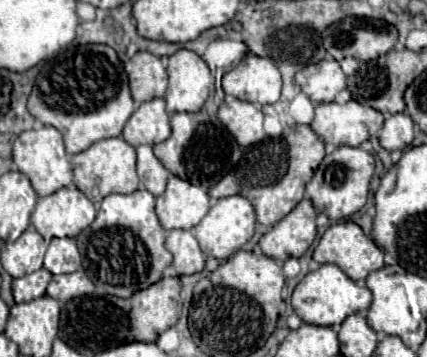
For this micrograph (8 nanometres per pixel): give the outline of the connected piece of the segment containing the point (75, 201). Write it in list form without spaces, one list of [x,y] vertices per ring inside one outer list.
[[[72,165],[72,185],[40,197],[26,229],[34,227],[46,241],[52,237],[76,237],[94,221],[100,203],[102,201],[90,201],[80,189],[76,189]]]

